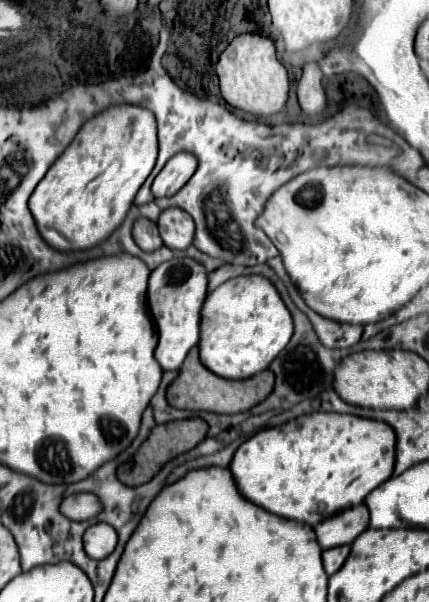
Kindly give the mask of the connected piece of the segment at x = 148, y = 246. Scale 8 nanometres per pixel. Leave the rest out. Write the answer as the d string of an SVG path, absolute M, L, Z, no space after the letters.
M140 217L134 221L134 227L132 227L132 237L136 241L136 245L144 251L152 251L152 249L158 249L162 247L162 239L160 239L160 233L158 233L158 227L154 221L146 219L146 217Z

